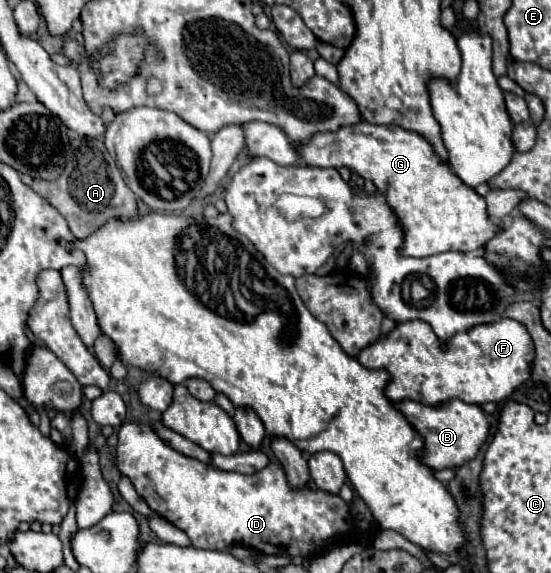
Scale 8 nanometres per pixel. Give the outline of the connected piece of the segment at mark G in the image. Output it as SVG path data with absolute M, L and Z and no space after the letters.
M359 121L359 125L347 125L343 129L337 129L335 133L315 133L315 137L307 141L307 145L303 143L295 145L303 149L303 161L299 161L299 165L333 167L333 169L347 167L365 181L373 181L377 193L383 193L387 197L387 205L399 219L399 225L403 225L403 245L399 247L399 251L407 257L429 257L447 251L461 251L461 253L479 251L499 231L499 227L493 225L487 217L485 199L477 195L471 187L467 187L449 169L449 165L445 165L433 153L433 147L415 131L405 131L397 125L373 125L367 121Z

